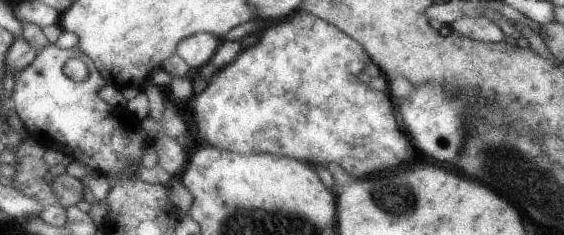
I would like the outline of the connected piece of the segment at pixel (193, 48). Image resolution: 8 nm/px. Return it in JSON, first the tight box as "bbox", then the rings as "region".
{"bbox":[175,33,218,68],"region":[[[195,33],[176,44],[175,54],[178,55],[189,68],[201,68],[210,61],[218,47],[218,40],[207,33]]]}

